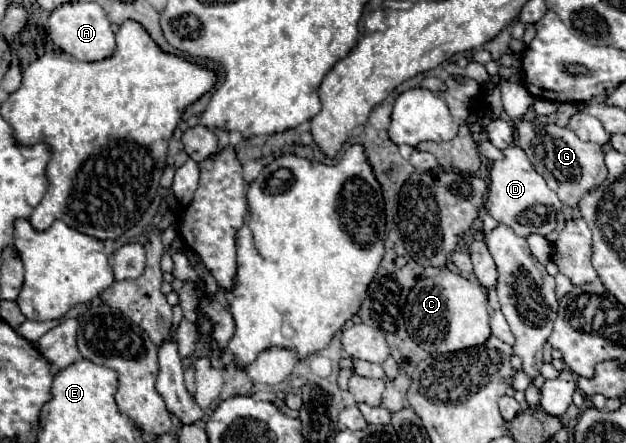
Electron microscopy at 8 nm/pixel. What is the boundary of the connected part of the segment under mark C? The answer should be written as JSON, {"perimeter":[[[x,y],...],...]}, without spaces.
{"perimeter":[[[441,269],[435,277],[421,277],[407,297],[403,309],[409,337],[429,353],[449,353],[481,345],[489,339],[487,289],[461,275]]]}

